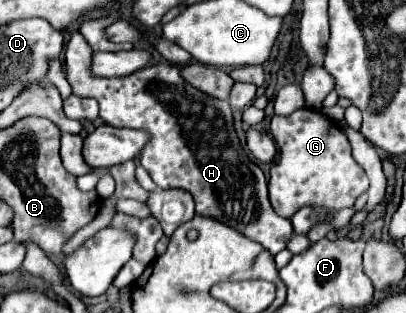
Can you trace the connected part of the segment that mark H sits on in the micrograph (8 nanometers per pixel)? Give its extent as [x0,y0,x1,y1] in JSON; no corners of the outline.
[64,29,292,255]

